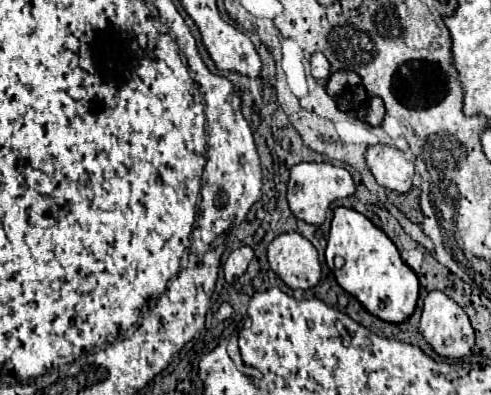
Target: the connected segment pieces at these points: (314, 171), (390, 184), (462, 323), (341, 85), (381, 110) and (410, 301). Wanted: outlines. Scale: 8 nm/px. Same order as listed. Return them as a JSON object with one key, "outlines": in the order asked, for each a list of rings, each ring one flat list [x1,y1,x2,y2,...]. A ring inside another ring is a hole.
{"outlines":[[[305,162,291,168,287,200,289,200,291,212,307,224,323,224,331,202,339,198,347,198,353,192,355,192,353,176,343,166,333,166,329,162]],[[377,144,367,150,365,158,369,170,381,186,395,192,409,192,409,188,413,186,415,170,399,148]],[[439,290,429,292,425,298,425,306,421,314,421,332,425,340,433,346,433,350,445,358,463,358,475,346,475,330,469,322,469,316,455,300,451,300,447,294]],[[339,70,339,72,335,72,335,74,329,76,327,92,329,92,331,96,335,96,335,94,339,94,341,90,345,90,345,88,349,88,349,86,355,86,355,84,359,84,359,82,361,82,361,78,359,78,355,72,351,72,351,70]],[[377,96,371,98,371,104,369,104,369,110,367,110,367,116,365,116,365,122,371,124,371,126,379,126,383,122,383,116,385,116,385,106,383,106,383,100,379,100]],[[335,208,325,258,339,286,353,294,363,308,377,318,385,322,403,322,415,312,419,298,417,274,401,260,397,246,387,234,357,210],[337,256,343,258,343,264,337,264]]]}

